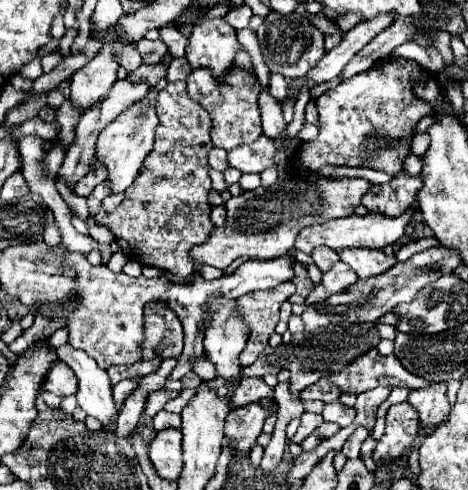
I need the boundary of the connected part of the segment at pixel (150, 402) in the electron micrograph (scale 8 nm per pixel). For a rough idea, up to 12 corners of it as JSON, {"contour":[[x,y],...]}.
{"contour":[[157,390],[148,395],[144,413],[154,417],[180,392]]}

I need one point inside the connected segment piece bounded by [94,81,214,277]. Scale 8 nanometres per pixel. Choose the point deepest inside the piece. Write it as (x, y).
(166, 212)

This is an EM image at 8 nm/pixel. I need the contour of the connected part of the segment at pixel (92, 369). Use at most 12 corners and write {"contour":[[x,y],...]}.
{"contour":[[68,343],[58,357],[78,377],[78,405],[108,429],[118,411],[112,383]]}

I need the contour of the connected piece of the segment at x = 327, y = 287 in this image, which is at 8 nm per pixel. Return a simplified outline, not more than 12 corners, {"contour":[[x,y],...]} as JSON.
{"contour":[[342,261],[322,273],[306,303],[318,303],[350,287],[358,275]]}

